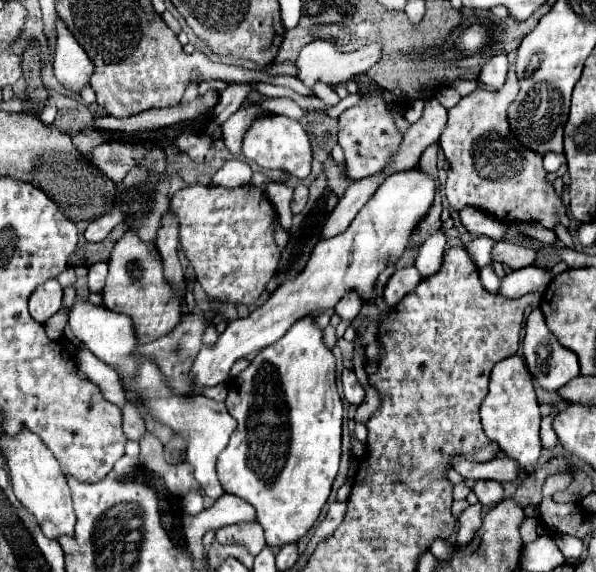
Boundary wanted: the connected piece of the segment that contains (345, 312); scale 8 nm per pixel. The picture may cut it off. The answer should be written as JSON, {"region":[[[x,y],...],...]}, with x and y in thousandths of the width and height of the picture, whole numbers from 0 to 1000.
{"region":[[[589,507],[589,510],[582,510],[582,514],[572,521],[572,528],[562,535],[562,545],[565,545],[576,559],[592,559],[592,556],[602,552],[609,531],[612,531],[612,528],[602,521],[602,514],[596,514],[596,510]]]}

